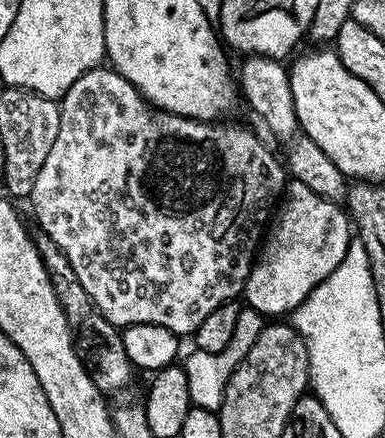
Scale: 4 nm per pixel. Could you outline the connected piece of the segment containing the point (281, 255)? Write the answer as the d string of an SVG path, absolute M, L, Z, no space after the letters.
M290 185L285 188L284 201L277 204L276 218L269 224L269 231L270 243L261 244L260 257L250 264L244 288L244 303L264 317L282 317L285 316L282 314L285 313L286 307L288 311L300 306L302 300L308 297L308 293L316 289L316 285L324 281L324 277L330 275L336 265L340 265L342 253L348 249L352 238L352 223L349 218L344 217L343 208L339 204L326 202L324 197L312 193L312 189L307 187Z

